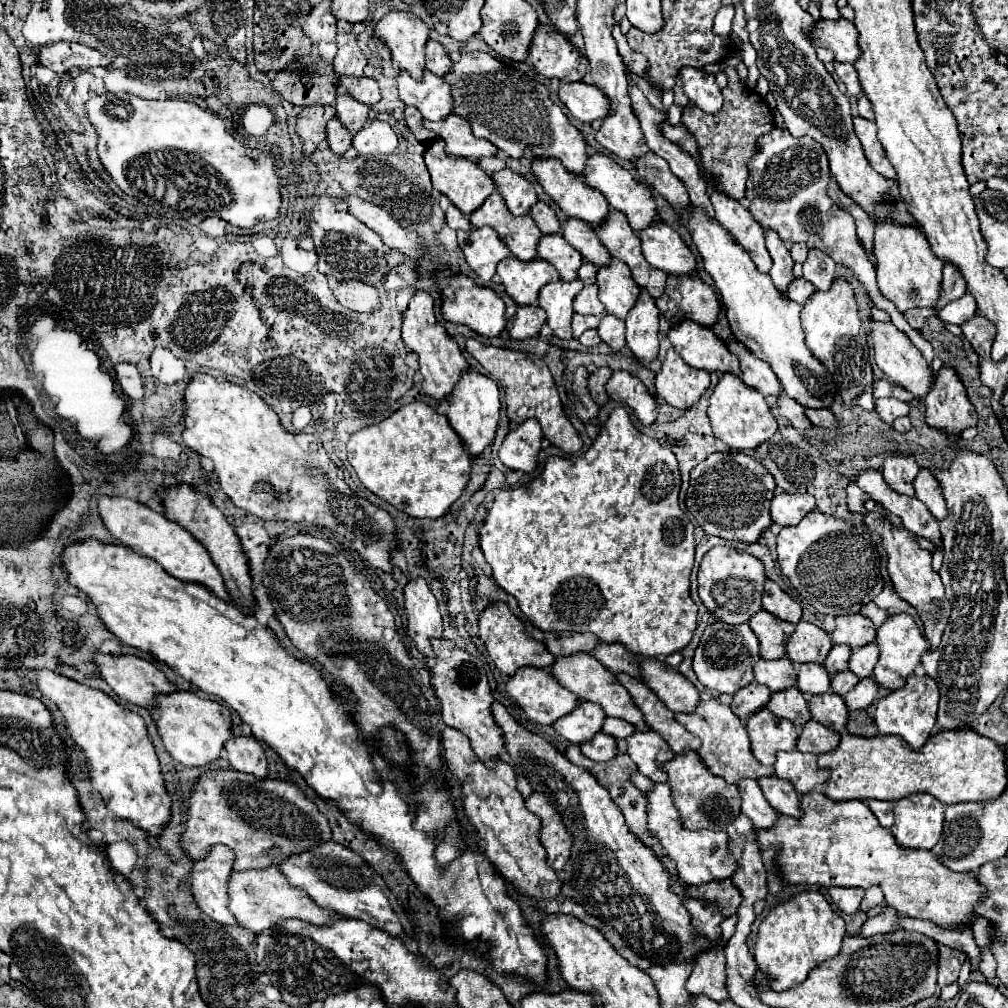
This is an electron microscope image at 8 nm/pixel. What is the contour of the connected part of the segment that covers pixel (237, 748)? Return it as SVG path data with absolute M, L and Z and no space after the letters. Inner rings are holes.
M239 735L233 741L225 743L229 763L235 771L253 773L257 779L267 777L267 759L265 751L253 735Z

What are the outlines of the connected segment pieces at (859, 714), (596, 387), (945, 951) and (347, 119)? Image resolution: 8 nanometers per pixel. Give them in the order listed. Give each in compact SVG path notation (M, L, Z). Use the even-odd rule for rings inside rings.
M849 711L847 733L861 735L861 737L873 737L877 735L877 725L865 711Z
M599 367L595 373L591 373L589 375L589 391L591 391L591 397L593 397L593 401L597 403L597 405L603 405L603 403L607 403L607 391L605 391L605 385L607 385L607 381L611 379L611 367Z
M937 943L937 947L940 949L939 957L939 985L947 985L947 983L953 983L957 981L957 975L959 975L959 969L961 969L961 963L965 959L965 953L961 953L961 949L949 949L941 943Z
M345 93L337 95L335 109L337 109L337 119L345 125L345 129L349 129L351 135L355 135L357 131L361 131L363 125L367 123L369 107L363 105L363 103L359 103L359 101L355 101L355 99L351 99Z

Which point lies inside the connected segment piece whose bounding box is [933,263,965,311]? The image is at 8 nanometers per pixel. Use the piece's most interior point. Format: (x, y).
(953, 286)

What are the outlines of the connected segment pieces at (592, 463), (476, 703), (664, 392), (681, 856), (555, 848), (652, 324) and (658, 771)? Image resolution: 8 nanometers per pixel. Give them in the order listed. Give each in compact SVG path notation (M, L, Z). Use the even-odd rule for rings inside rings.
M617 407L609 413L607 421L603 423L597 439L593 441L587 453L571 457L549 457L545 461L541 475L535 477L531 483L517 489L501 491L495 497L493 507L479 533L479 545L487 563L493 569L493 579L497 581L497 585L517 599L523 615L541 631L593 633L605 643L621 643L633 653L661 659L685 649L691 643L691 637L697 629L697 605L689 597L689 575L693 569L693 553L695 553L695 541L693 541L695 527L689 519L681 519L683 511L679 509L679 489L681 489L681 475L673 453L659 441L653 441L651 437L643 435L631 423L629 413L623 407Z
M433 639L431 647L435 651L435 659L431 659L427 665L435 697L441 703L441 719L447 727L459 729L463 735L467 735L475 755L483 763L489 763L491 759L503 753L503 735L501 729L497 729L497 723L493 721L491 715L493 697L491 689L487 687L487 675L483 663L477 657L453 645L453 641L449 639Z
M669 349L661 371L657 373L655 387L669 405L689 409L709 387L709 373L705 373L705 369L689 367L675 349Z
M655 783L649 791L645 791L647 797L647 829L651 837L657 837L661 843L665 855L675 863L679 877L687 885L703 885L709 881L721 881L733 875L735 861L731 859L727 851L729 835L727 833L715 833L715 831L685 831L679 825L679 811L675 809L671 801L671 789L667 783Z
M533 793L525 799L525 807L541 819L541 845L547 851L547 865L563 869L571 853L571 835L567 833L559 813L549 805L543 793Z
M641 289L641 295L635 303L635 307L625 317L627 325L627 347L633 351L633 355L645 363L653 361L659 351L659 309L655 305L655 299Z
M635 731L629 735L627 755L651 781L667 781L667 773L661 769L661 765L675 757L665 739L655 731Z

